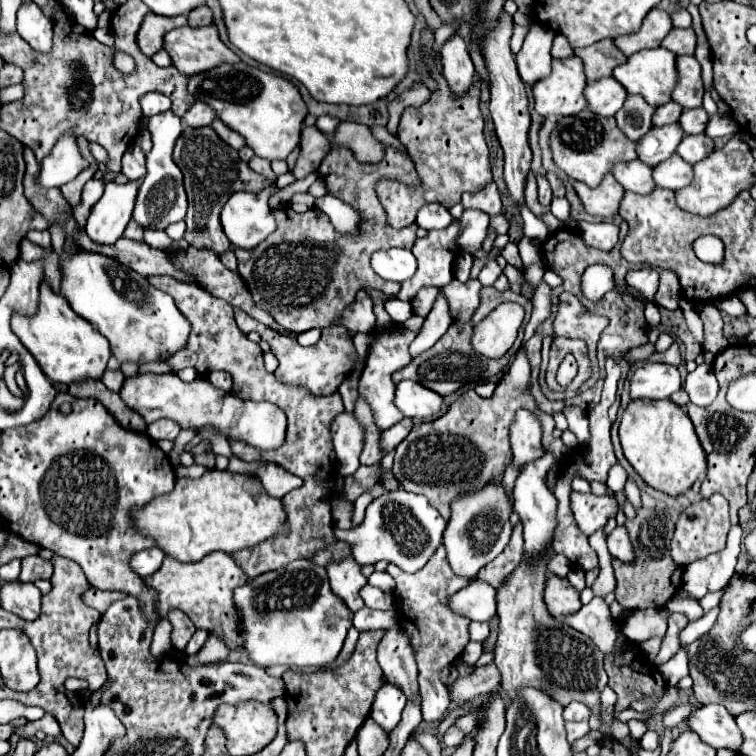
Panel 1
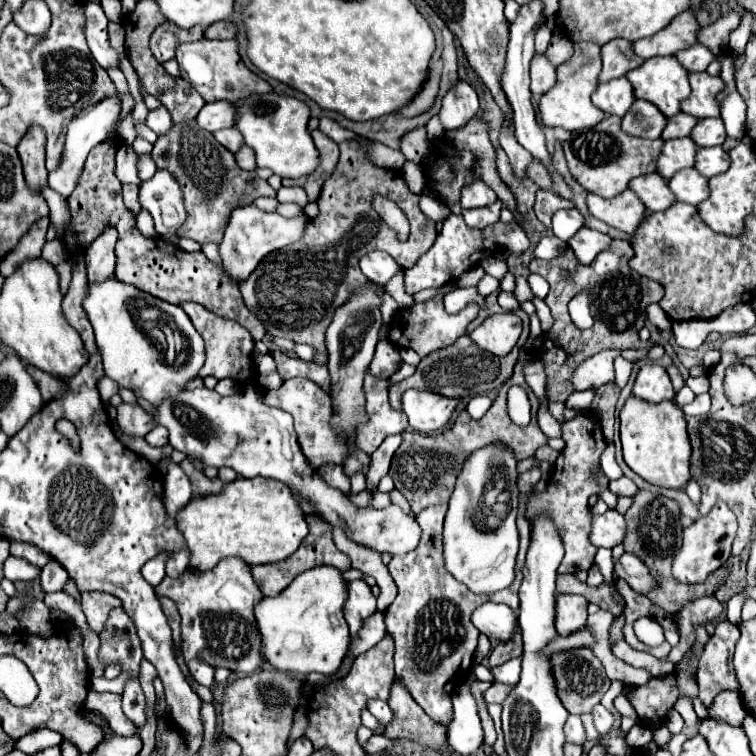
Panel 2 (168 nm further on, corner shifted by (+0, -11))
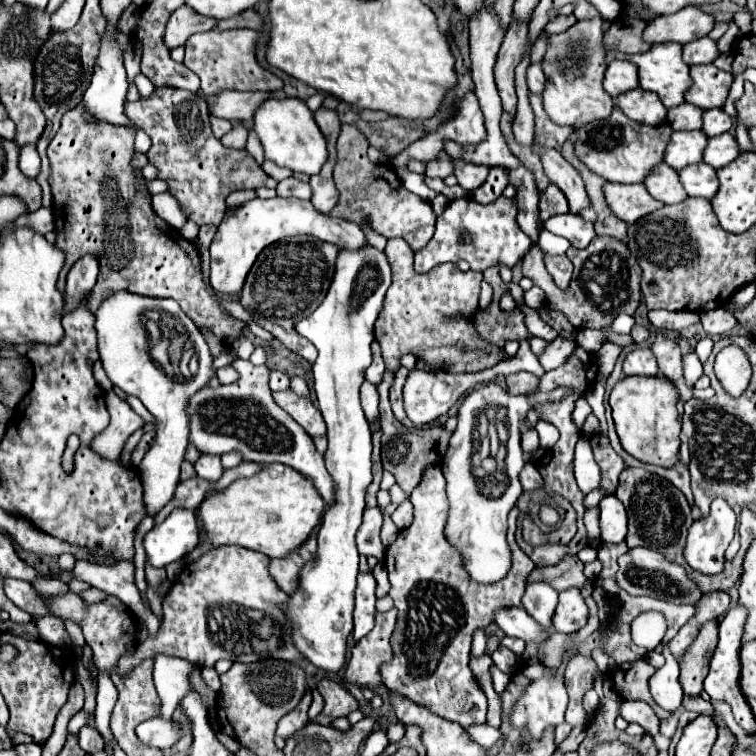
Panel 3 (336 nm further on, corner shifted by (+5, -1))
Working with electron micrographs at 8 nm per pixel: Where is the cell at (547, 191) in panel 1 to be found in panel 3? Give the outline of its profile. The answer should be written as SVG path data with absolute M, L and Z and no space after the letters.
M549 185L541 195L539 195L539 215L543 221L547 221L553 215L559 213L569 213L567 199L563 191L557 189L557 185Z

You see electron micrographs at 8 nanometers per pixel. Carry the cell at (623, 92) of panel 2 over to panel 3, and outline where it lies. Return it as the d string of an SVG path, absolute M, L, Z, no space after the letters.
M619 59L609 61L605 69L605 77L603 77L603 89L613 99L625 91L635 89L637 85L639 85L639 79L637 79L637 69L633 63L619 61Z

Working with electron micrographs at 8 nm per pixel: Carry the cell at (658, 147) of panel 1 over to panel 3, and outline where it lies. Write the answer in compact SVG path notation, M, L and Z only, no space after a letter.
M673 131L665 149L665 163L673 169L683 169L703 159L707 135L703 131Z

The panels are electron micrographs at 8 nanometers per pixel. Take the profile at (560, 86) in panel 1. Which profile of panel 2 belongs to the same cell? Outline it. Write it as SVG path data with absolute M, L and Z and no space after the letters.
M574 43L574 55L558 67L556 85L540 99L540 115L546 127L562 127L566 131L580 131L604 121L606 115L592 103L590 95L598 87L598 75L602 69L598 43Z

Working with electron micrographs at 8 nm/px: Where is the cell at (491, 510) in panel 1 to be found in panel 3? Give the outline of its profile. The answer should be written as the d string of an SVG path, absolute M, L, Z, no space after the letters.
M491 383L479 391L471 391L461 409L459 423L451 437L447 457L443 459L443 475L447 479L449 517L445 525L447 541L461 553L465 571L475 583L497 583L511 569L511 549L507 545L507 515L521 495L517 479L525 465L521 451L519 421L536 403L559 403L573 393L571 387L557 387L547 393L530 396L509 395L503 387Z

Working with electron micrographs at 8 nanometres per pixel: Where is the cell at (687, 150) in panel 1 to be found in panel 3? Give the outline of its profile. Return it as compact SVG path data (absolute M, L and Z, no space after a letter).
M723 133L717 137L711 137L705 151L703 151L703 161L715 169L725 167L731 163L735 157L739 157L739 145L731 133Z

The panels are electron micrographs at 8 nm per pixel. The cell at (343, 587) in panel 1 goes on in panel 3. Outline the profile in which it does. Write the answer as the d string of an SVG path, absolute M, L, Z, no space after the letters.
M371 573L357 575L357 589L355 589L355 629L353 641L357 643L367 631L373 629L375 619L375 579Z

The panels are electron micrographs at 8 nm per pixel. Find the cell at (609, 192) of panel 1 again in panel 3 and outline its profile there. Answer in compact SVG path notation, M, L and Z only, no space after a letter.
M605 183L603 185L605 201L609 209L623 219L625 223L635 223L643 215L649 215L655 209L661 209L663 203L653 199L643 183L635 185L619 185L619 183Z

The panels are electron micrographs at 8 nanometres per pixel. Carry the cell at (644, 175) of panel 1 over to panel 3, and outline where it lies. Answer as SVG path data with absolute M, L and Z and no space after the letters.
M667 163L657 165L655 169L649 171L649 175L645 177L643 185L647 187L647 191L659 199L661 203L679 203L687 197L681 181L679 181L679 173L675 169L671 169Z

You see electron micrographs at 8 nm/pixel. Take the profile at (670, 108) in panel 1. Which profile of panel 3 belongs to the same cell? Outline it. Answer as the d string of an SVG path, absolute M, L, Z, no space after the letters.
M681 103L677 107L671 107L667 111L667 123L675 131L691 131L691 129L701 129L701 109L689 103Z

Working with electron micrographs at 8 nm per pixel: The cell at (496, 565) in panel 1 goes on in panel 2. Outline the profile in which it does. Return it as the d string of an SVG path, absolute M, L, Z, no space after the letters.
M448 505L428 507L416 515L416 523L422 529L420 547L408 551L408 555L394 557L388 563L390 575L398 585L398 595L388 607L385 624L388 633L396 641L396 679L404 683L414 701L428 713L432 721L448 723L452 719L452 693L462 683L470 671L472 655L478 645L476 627L470 621L470 615L480 603L506 603L514 611L518 609L518 587L522 583L524 557L530 543L530 527L524 513L518 513L518 533L520 533L520 553L516 563L516 581L506 589L506 593L494 595L476 595L464 583L456 581L444 567L442 555L442 525Z

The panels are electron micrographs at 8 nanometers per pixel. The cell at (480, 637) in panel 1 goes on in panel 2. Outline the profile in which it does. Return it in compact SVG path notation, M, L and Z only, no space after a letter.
M480 635L478 639L478 649L476 649L476 655L474 655L474 663L482 663L482 659L486 659L490 655L490 639L486 635Z

